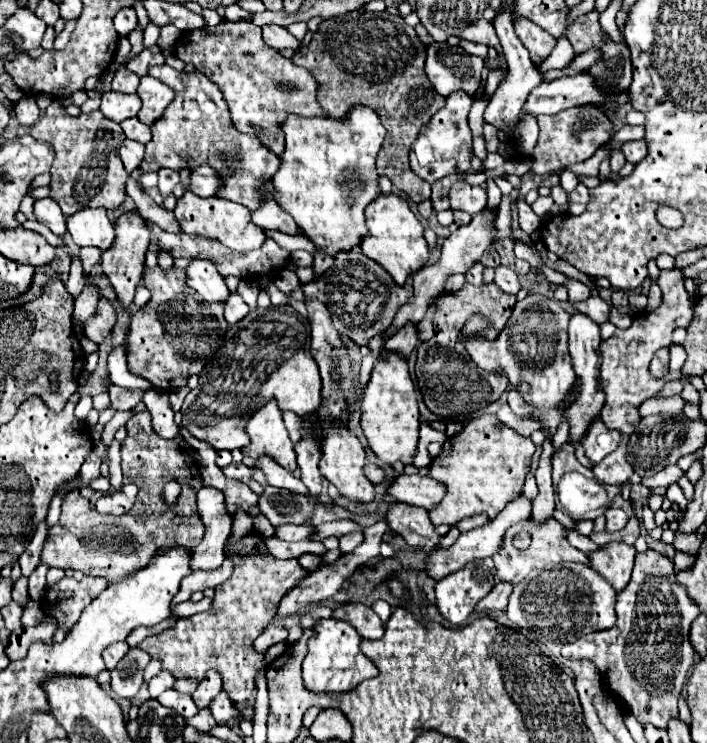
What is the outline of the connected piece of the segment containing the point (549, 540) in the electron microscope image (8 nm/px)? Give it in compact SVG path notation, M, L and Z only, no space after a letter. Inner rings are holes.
M532 515L524 521L524 523L518 523L514 527L510 527L506 533L504 533L504 541L502 541L502 547L500 551L496 551L496 579L494 583L498 581L508 581L512 585L520 583L532 569L544 569L552 563L564 563L564 561L578 561L578 563L584 563L584 565L590 565L590 559L588 555L584 555L582 551L578 551L576 547L572 547L566 539L566 529L552 517L548 519L548 523L532 523ZM518 531L528 531L532 535L532 545L526 549L526 551L520 551L512 545L512 537L518 533Z

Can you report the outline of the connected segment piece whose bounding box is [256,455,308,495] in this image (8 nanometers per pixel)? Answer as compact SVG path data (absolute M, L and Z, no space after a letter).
M264 455L264 457L260 457L256 463L258 463L258 467L266 473L270 485L280 487L280 489L286 489L286 491L296 491L296 493L300 493L300 495L308 495L306 485L304 485L300 479L296 479L292 473L288 473L284 467L280 467L274 459L270 459L270 457Z

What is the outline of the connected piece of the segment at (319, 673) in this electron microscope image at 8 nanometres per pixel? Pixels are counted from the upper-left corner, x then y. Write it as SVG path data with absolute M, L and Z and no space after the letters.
M322 619L316 625L316 637L308 641L308 653L302 663L302 679L304 687L312 693L346 693L356 689L358 683L364 679L372 679L378 675L376 665L366 659L360 651L360 635L354 631L352 625L346 621L336 619Z

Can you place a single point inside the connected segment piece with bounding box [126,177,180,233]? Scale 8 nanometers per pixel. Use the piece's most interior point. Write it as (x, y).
(147, 208)

